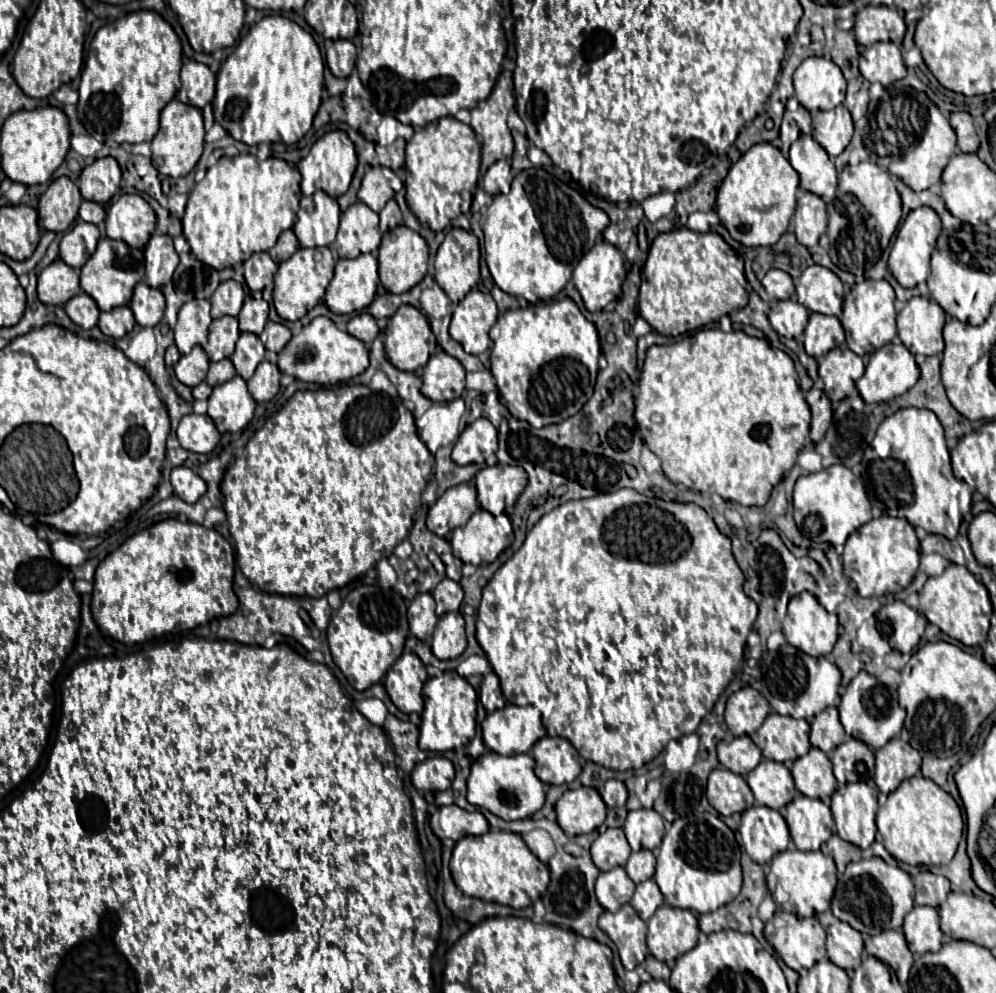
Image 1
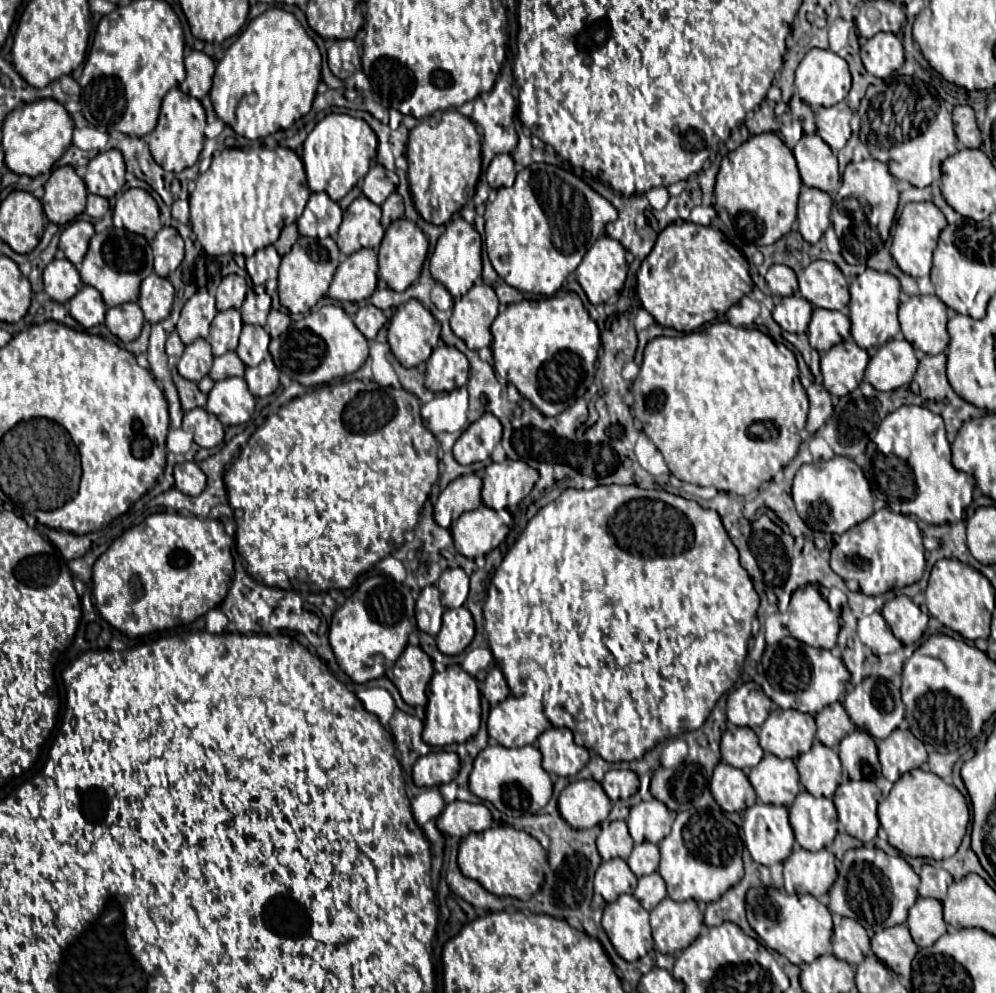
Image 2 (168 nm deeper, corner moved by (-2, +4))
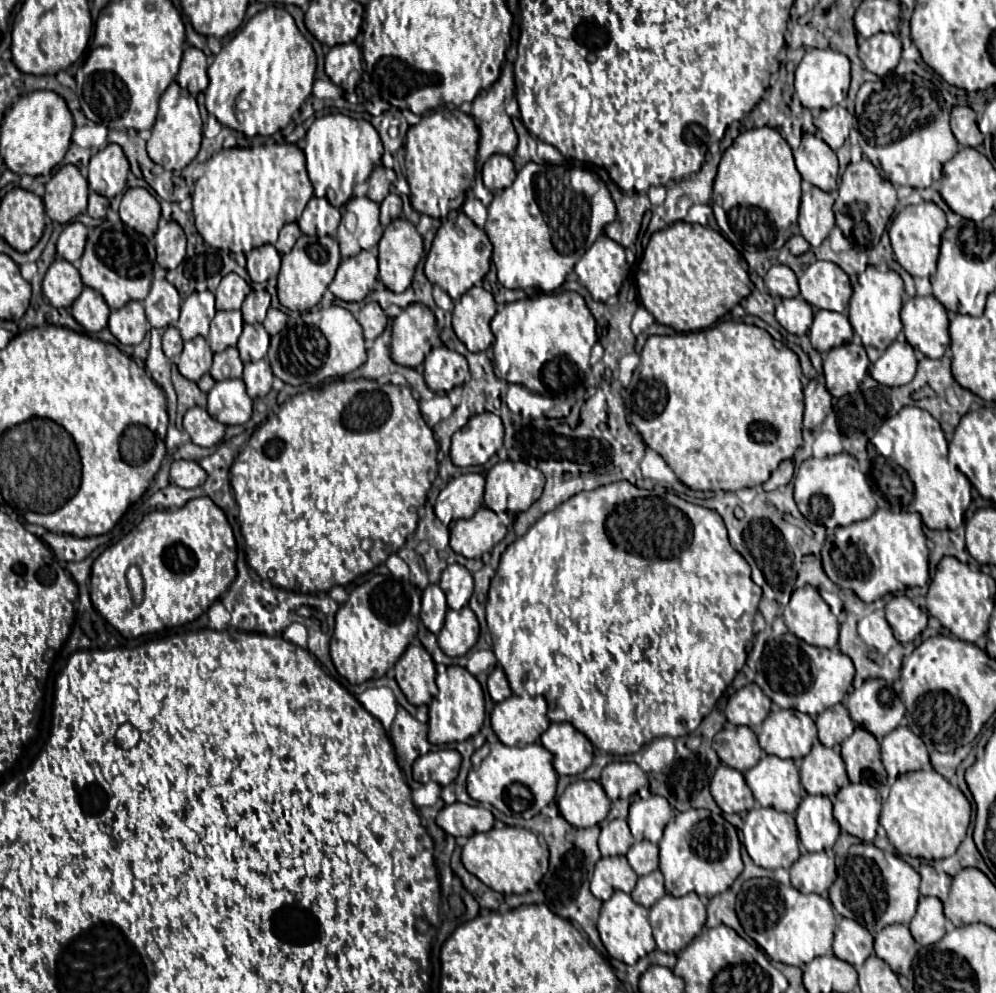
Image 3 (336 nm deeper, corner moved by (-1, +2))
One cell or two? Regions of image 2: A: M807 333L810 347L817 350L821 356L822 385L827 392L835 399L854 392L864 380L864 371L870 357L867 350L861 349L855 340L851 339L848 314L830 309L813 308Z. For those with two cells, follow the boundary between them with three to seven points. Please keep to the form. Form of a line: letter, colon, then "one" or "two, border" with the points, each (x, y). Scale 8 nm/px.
A: two, border (850, 339), (840, 341), (820, 354)

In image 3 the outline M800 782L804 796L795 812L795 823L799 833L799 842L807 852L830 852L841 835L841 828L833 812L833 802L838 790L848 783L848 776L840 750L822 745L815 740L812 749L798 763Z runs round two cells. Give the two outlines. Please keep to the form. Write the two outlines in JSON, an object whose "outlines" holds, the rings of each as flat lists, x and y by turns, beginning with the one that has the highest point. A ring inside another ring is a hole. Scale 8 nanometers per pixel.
{"outlines":[[[815,740,812,749,798,763,804,793,834,798,848,783,848,776,840,750]],[[804,793,794,816,804,851,832,851,842,832,834,817,832,797]]]}

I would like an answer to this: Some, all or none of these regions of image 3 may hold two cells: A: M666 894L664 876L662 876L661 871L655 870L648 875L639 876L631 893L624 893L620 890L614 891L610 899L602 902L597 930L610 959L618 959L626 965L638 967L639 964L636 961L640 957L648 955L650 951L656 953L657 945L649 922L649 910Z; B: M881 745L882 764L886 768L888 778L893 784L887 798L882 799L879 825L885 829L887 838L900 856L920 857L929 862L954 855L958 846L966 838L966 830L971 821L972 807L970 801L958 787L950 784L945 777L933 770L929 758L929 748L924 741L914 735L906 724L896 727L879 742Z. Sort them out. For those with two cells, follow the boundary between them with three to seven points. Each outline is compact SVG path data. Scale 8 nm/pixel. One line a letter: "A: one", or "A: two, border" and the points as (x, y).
A: two, border (629, 893), (635, 902), (649, 909)
B: two, border (932, 770), (911, 770), (900, 774), (894, 782)

